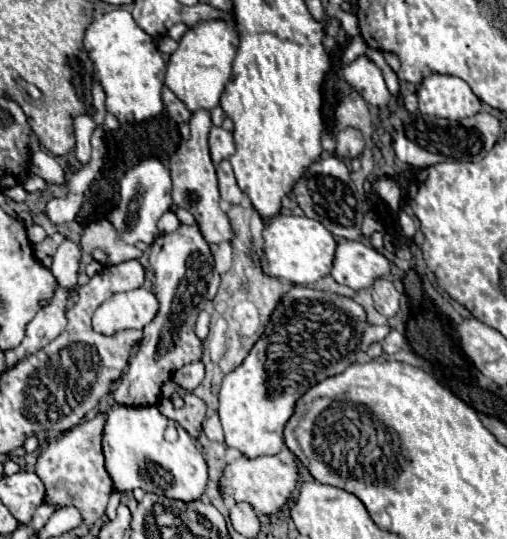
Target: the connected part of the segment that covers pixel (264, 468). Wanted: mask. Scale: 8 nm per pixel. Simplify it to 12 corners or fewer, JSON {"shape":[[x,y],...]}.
{"shape":[[236,449],[222,496],[276,514],[298,482],[294,454],[246,460]]}

